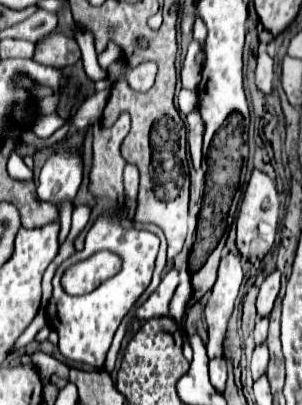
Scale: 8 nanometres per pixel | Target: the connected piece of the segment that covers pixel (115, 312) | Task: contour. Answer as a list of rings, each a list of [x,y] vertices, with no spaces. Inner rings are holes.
[[[123,206],[119,212],[111,212],[111,214],[103,212],[97,216],[95,224],[87,232],[85,250],[71,256],[57,268],[53,278],[53,298],[47,306],[47,320],[49,320],[49,326],[57,330],[59,334],[61,354],[69,356],[71,360],[91,364],[95,368],[101,368],[105,364],[105,356],[111,346],[115,330],[119,328],[121,320],[125,318],[129,308],[135,304],[135,300],[141,296],[141,292],[149,286],[153,266],[155,266],[155,256],[159,252],[159,238],[155,234],[121,226],[121,218],[127,218],[127,214],[129,210]],[[101,250],[109,250],[121,258],[119,274],[105,280],[99,288],[95,288],[95,292],[89,292],[85,296],[69,296],[61,286],[61,278],[65,270]]]

